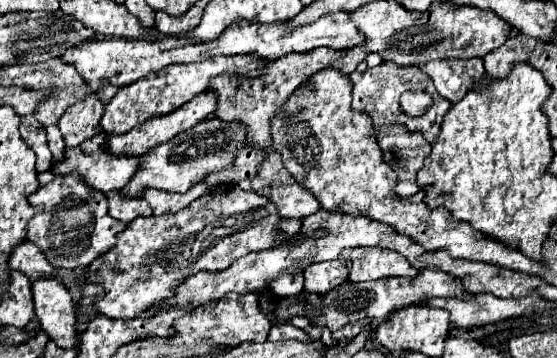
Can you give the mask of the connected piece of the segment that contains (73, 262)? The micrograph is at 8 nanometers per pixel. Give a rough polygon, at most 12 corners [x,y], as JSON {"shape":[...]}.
{"shape":[[102,192],[28,220],[54,268],[86,268],[126,224]]}

